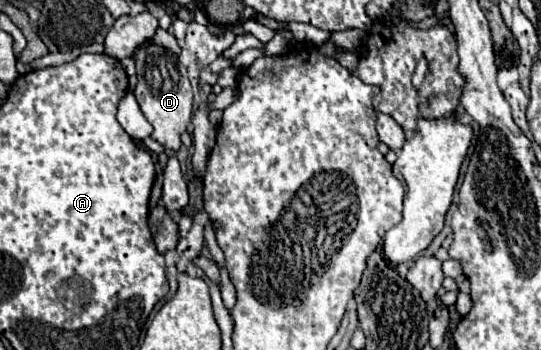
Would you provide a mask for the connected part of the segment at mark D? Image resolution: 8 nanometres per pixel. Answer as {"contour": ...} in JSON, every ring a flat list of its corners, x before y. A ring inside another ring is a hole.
{"contour":[[154,43,142,45,134,53,136,71,138,71,138,85,134,89,134,97,144,113,144,117,154,127,152,139,156,139,164,149,178,151,180,149,180,135,188,129,192,117,192,89,186,75,186,67,178,61,174,53]]}

